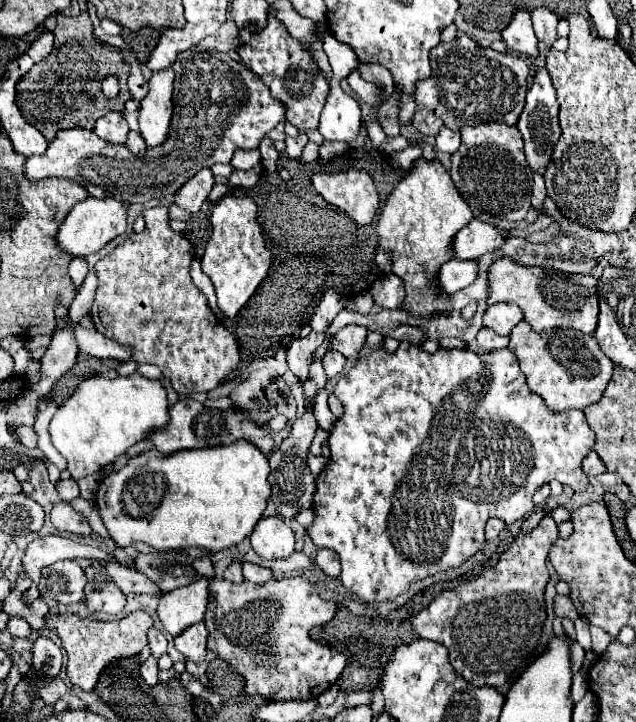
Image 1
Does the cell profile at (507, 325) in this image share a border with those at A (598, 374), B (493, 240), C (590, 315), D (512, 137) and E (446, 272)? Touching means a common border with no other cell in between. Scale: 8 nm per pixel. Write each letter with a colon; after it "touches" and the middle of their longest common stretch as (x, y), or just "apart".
A: touches (514, 326)
B: apart
C: touches (510, 303)
D: apart
E: apart

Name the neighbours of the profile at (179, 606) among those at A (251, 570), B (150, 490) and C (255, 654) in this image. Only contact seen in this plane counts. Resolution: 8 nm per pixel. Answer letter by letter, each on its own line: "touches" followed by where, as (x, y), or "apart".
A: apart
B: apart
C: touches (208, 600)

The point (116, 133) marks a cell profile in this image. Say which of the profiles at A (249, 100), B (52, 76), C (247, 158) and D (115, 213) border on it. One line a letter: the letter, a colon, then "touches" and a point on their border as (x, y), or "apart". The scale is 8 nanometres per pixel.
A: touches (104, 140)
B: touches (105, 114)
C: apart
D: apart

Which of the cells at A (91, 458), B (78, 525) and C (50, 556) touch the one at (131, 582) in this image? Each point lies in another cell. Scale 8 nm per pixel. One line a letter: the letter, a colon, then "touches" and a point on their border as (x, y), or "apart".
A: apart
B: apart
C: touches (104, 560)

